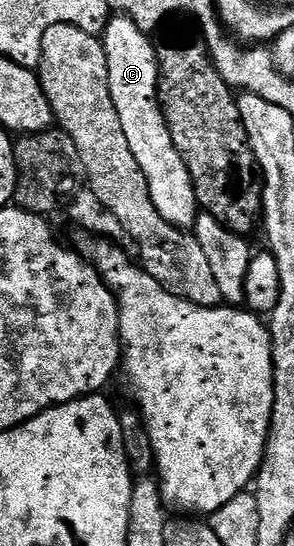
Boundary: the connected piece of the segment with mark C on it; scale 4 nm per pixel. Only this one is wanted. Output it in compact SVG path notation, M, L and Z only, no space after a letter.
M115 16L108 21L101 41L109 68L109 92L113 96L113 108L117 108L117 116L121 116L121 128L125 128L125 140L129 140L133 160L137 160L141 172L145 172L153 208L157 208L169 224L191 228L197 217L195 189L189 168L185 168L185 160L181 160L181 152L177 152L173 144L173 136L159 104L157 46L147 38L150 38L148 31L137 28L131 18Z

